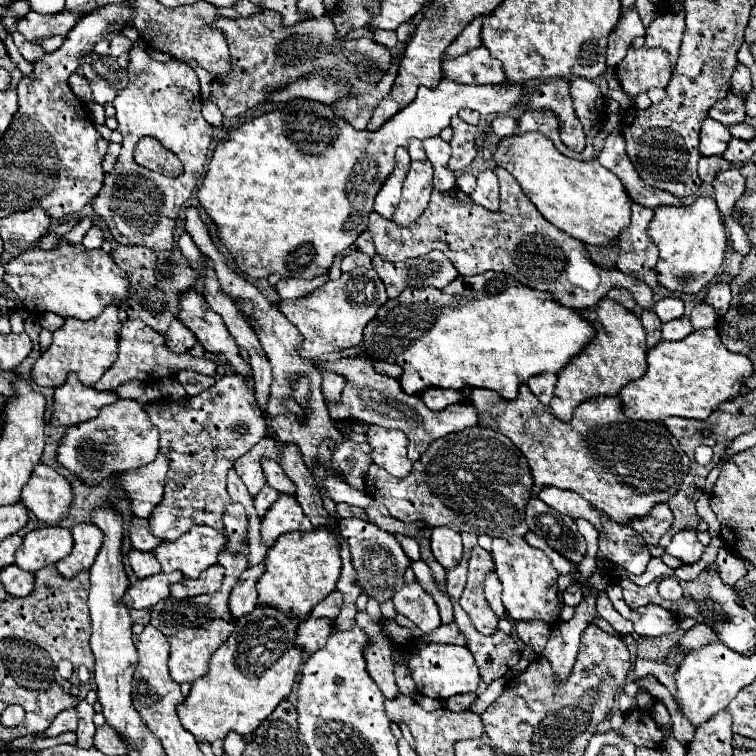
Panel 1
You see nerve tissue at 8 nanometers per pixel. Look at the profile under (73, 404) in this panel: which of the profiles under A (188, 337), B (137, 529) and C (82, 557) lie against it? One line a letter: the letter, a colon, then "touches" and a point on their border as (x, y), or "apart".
A: apart
B: apart
C: apart

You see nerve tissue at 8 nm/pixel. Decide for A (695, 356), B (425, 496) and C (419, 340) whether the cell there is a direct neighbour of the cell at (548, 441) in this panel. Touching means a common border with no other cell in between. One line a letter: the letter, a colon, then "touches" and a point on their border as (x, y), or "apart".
A: touches (634, 419)
B: touches (517, 448)
C: touches (500, 395)

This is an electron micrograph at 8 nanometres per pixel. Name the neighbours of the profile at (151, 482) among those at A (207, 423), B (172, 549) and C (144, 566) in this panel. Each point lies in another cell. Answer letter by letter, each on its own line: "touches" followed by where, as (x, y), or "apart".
A: touches (163, 485)
B: apart
C: apart

